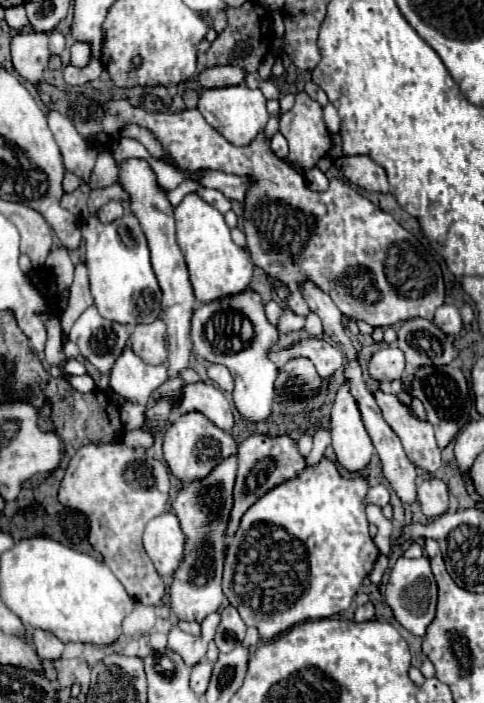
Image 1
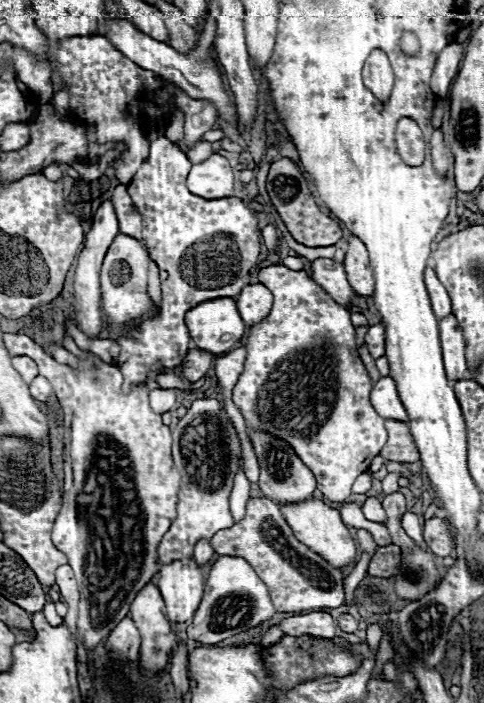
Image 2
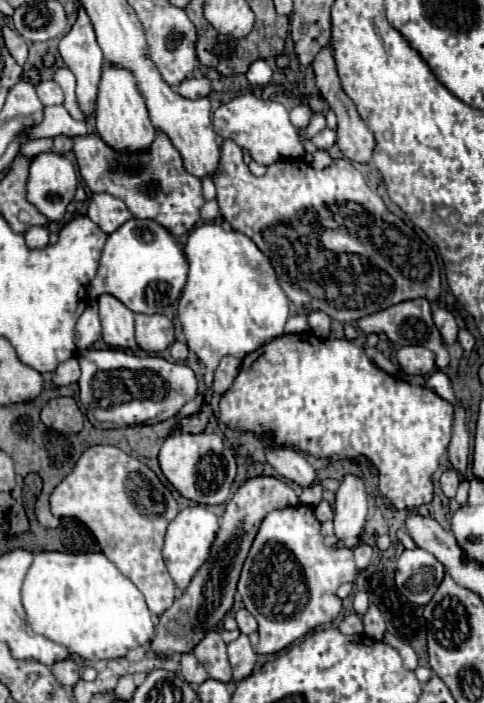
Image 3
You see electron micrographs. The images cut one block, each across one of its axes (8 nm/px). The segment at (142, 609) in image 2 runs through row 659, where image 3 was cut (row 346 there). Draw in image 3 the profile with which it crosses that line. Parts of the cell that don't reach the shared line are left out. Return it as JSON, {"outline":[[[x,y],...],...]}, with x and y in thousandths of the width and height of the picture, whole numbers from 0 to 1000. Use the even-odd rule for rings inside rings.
{"outline":[[[281,447],[281,486],[302,501],[335,501],[360,489],[360,461],[339,447]]]}

